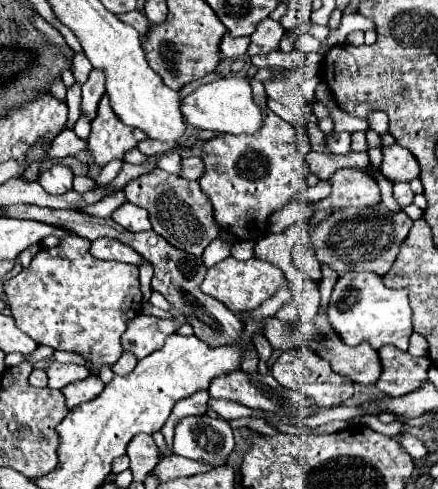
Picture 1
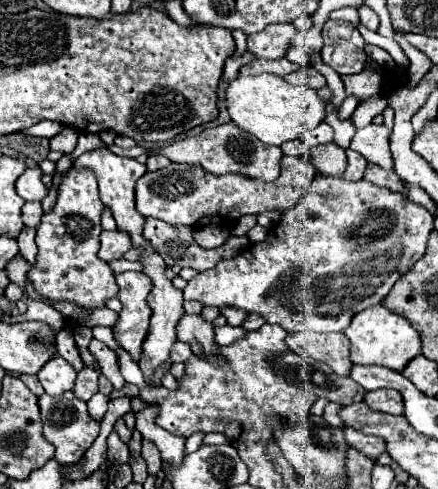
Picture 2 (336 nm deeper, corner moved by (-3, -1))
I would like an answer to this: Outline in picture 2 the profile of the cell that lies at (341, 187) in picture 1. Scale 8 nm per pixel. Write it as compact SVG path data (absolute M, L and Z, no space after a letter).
M335 143L313 147L309 151L309 161L319 173L331 175L331 177L341 177L345 167L347 167L345 151Z

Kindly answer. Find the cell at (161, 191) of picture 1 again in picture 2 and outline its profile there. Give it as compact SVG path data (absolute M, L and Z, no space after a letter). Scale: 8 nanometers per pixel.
M147 219L145 223L145 231L143 237L157 249L157 253L165 259L165 263L169 267L179 265L179 267L193 267L197 271L207 271L211 267L215 267L221 259L227 259L231 255L237 255L239 251L243 251L245 245L241 245L241 249L225 249L225 251L215 251L215 249L201 249L195 241L193 241L193 229L191 227L173 227L167 225L159 219Z

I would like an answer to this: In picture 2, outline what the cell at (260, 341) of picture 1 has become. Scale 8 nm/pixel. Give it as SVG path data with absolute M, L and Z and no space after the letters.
M223 307L223 313L221 315L227 319L229 325L241 325L245 321L245 317L247 317L245 311L239 311L235 307Z

